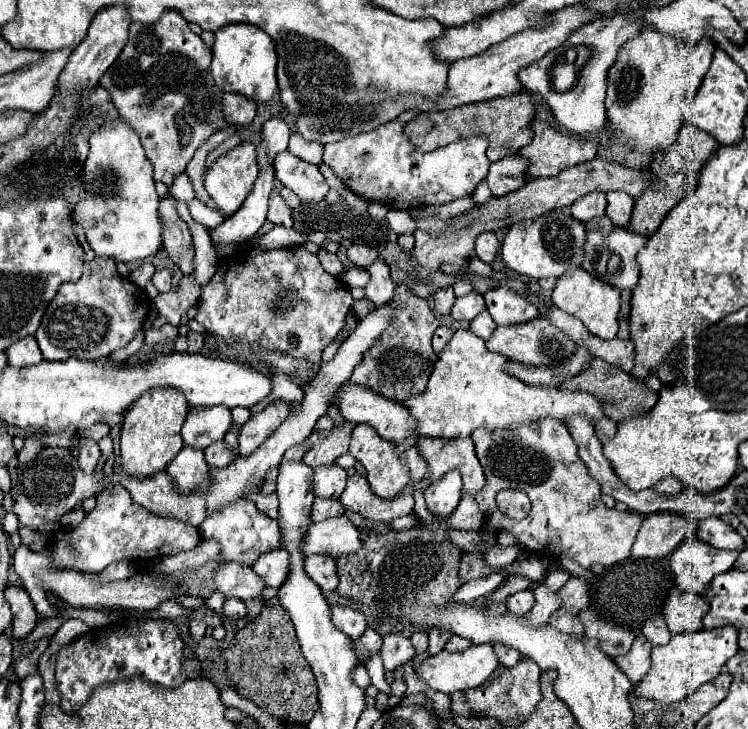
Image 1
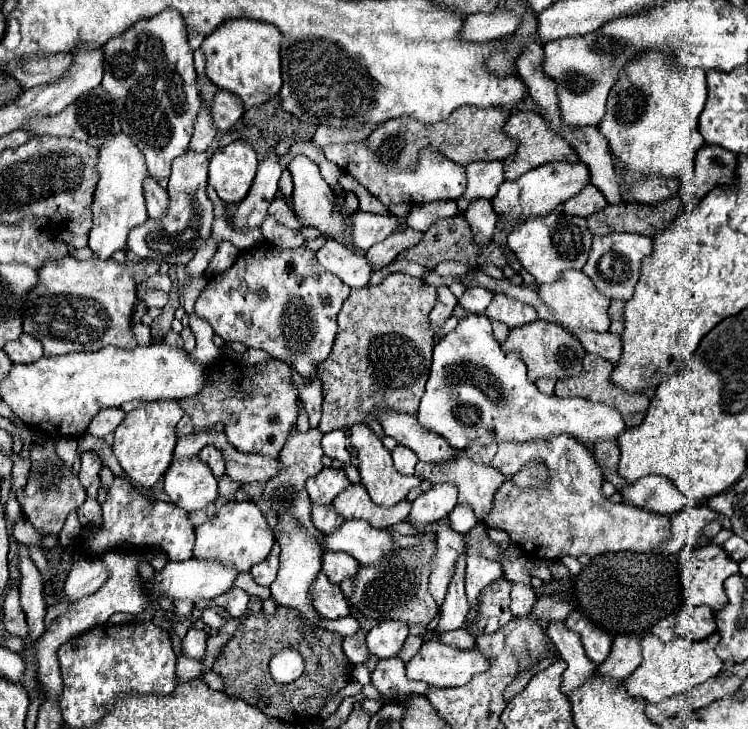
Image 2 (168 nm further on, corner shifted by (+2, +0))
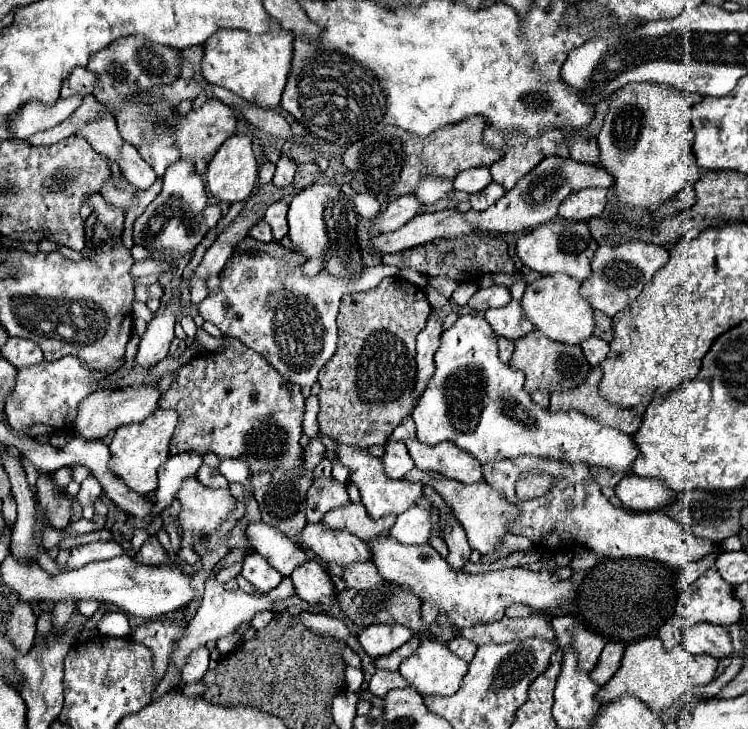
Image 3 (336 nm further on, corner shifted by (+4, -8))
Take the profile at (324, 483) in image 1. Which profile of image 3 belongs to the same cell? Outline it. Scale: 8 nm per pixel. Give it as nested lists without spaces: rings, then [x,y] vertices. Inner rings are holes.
[[[316,478],[306,494],[306,518],[308,522],[320,522],[328,510],[344,504],[348,504],[348,492],[342,482],[334,478]]]

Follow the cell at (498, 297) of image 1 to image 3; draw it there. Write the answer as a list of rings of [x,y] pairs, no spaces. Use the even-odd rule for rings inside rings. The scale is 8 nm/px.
[[[512,300],[510,304],[506,304],[502,308],[488,310],[484,314],[484,318],[498,336],[504,336],[508,340],[516,340],[534,330],[532,322],[528,322],[528,318],[524,318],[524,312],[522,312],[522,306],[518,300]]]

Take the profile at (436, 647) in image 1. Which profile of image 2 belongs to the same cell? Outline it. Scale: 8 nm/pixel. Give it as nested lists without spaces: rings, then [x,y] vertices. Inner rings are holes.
[[[460,554],[456,560],[452,582],[448,586],[446,602],[440,606],[440,624],[438,624],[440,634],[448,630],[458,630],[464,624],[466,614],[470,610],[464,594],[464,570],[466,570],[466,554]]]

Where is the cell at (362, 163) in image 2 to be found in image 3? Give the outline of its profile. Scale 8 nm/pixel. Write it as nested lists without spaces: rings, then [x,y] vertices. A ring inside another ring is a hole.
[[[424,176],[412,194],[420,200],[420,204],[436,204],[438,200],[446,198],[450,192],[454,192],[452,180]]]

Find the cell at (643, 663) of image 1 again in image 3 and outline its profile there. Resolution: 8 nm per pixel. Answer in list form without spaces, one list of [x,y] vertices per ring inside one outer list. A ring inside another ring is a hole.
[[[608,642],[606,648],[602,650],[602,656],[600,656],[600,662],[596,664],[596,668],[590,672],[590,678],[604,686],[620,668],[622,664],[622,658],[624,658],[624,644],[622,642]]]

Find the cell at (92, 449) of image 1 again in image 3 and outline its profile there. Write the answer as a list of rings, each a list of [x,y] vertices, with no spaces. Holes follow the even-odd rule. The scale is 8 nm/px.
[[[90,474],[82,484],[80,484],[80,492],[78,492],[78,502],[82,504],[82,506],[86,506],[86,504],[94,504],[98,498],[100,498],[100,494],[102,494],[102,488],[100,488],[100,482]]]

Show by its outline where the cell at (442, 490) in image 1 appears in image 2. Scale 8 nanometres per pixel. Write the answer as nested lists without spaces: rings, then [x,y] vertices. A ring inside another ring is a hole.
[[[450,482],[432,486],[428,492],[420,494],[412,502],[408,522],[416,530],[420,530],[426,524],[432,524],[432,522],[448,516],[456,506],[456,496],[458,496],[458,492],[454,490],[454,486],[450,486]]]

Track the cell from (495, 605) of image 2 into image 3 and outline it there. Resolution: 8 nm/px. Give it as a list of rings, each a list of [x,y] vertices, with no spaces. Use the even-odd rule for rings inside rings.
[[[376,536],[368,540],[368,550],[372,550],[370,562],[376,566],[378,574],[384,580],[410,588],[420,600],[430,600],[434,606],[442,608],[446,616],[452,618],[456,628],[498,622],[500,618],[504,618],[506,608],[516,602],[528,604],[532,610],[546,610],[552,606],[560,606],[576,594],[572,580],[562,582],[556,578],[556,574],[530,572],[526,568],[504,568],[484,574],[454,572],[430,544],[406,546],[396,542],[394,538]]]

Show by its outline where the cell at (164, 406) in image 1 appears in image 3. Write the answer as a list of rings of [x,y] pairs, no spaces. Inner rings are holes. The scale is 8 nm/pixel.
[[[156,408],[146,420],[142,420],[138,424],[126,424],[126,426],[120,426],[116,430],[116,434],[114,434],[112,442],[110,442],[112,458],[110,458],[108,466],[136,494],[146,496],[146,494],[156,490],[156,486],[158,486],[158,468],[170,456],[168,444],[170,444],[174,426],[176,426],[176,418],[178,418],[178,414],[174,410]]]

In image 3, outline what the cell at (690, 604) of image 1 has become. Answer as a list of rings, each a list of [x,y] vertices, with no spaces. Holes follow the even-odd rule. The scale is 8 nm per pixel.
[[[708,622],[692,626],[684,634],[682,644],[690,654],[710,654],[714,658],[732,654],[732,642],[726,626],[708,626]]]

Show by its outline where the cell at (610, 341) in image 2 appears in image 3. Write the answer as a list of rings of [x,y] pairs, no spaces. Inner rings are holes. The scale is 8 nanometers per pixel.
[[[590,336],[580,346],[582,346],[582,352],[584,352],[590,366],[598,366],[608,356],[608,350],[610,350],[610,344],[602,338],[596,338],[596,336]]]

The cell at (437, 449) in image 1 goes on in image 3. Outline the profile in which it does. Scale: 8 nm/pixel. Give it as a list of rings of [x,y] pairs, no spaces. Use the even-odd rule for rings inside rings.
[[[412,468],[404,478],[410,482],[422,482],[424,486],[434,488],[444,498],[444,502],[452,508],[458,522],[464,524],[464,530],[466,530],[472,550],[478,550],[480,554],[496,552],[496,546],[502,542],[504,534],[508,534],[508,518],[516,516],[516,512],[518,512],[518,508],[510,506],[498,490],[492,490],[492,486],[488,486],[488,482],[462,484],[458,480],[450,480],[436,472],[422,472],[418,468]]]

